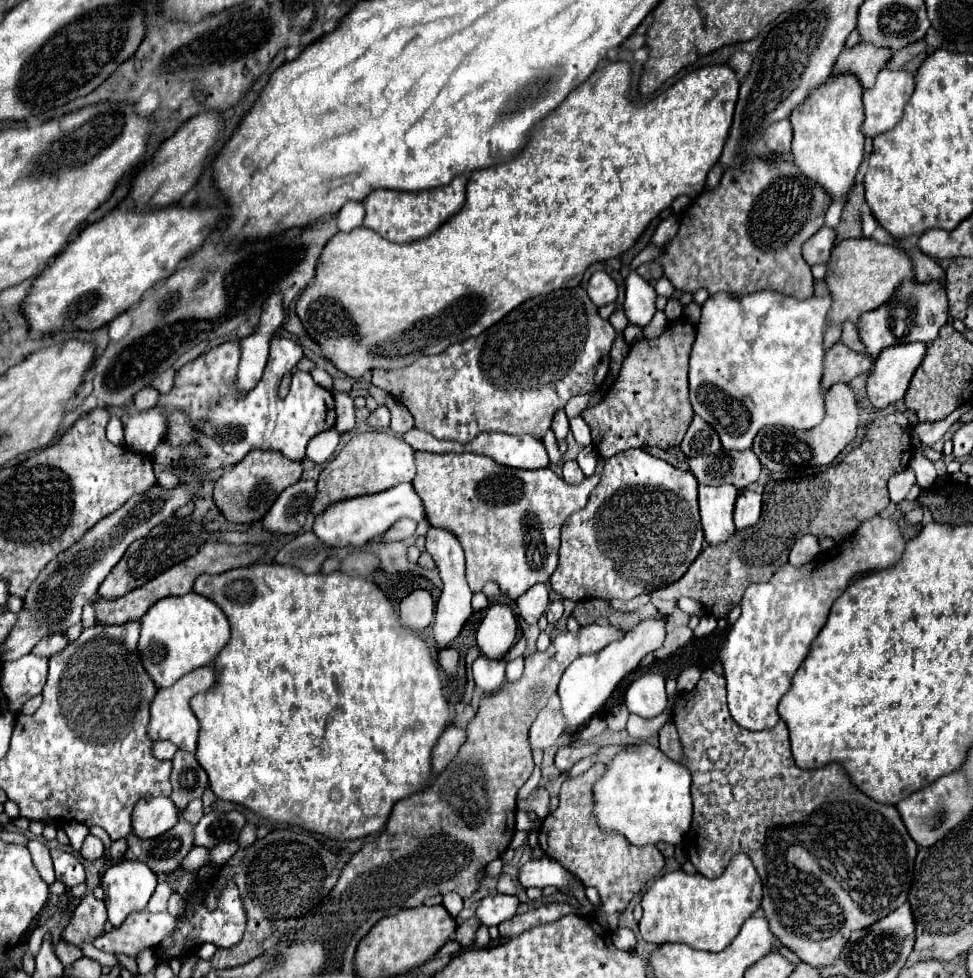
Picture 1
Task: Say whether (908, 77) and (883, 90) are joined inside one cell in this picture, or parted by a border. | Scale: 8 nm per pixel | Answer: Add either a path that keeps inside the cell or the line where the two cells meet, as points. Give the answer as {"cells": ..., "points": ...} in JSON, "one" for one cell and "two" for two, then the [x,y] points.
{"cells":"one","points":[[895,86]]}

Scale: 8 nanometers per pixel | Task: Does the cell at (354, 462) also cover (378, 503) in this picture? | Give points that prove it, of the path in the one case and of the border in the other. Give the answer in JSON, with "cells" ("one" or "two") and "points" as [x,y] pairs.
{"cells":"two","points":[[315,518],[321,516],[325,510],[329,509],[329,506],[337,504],[337,502],[379,494],[379,492],[384,492],[399,484],[412,483]]}

